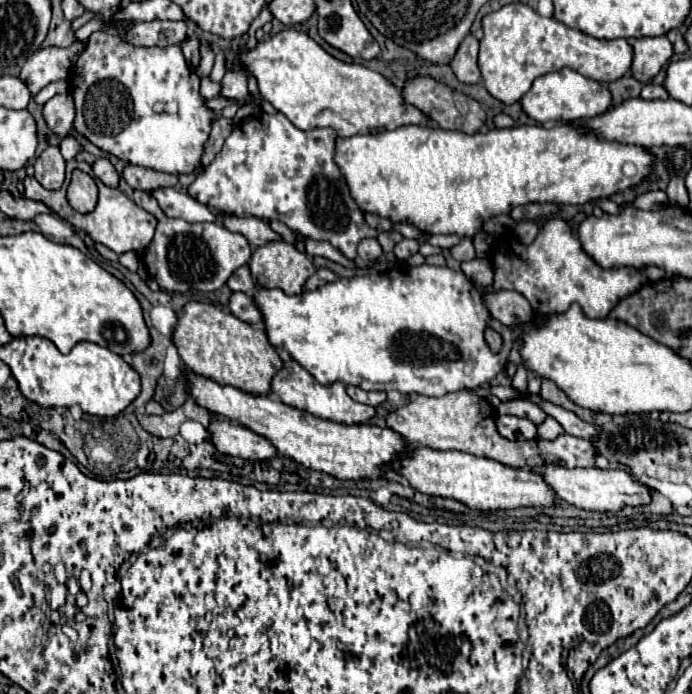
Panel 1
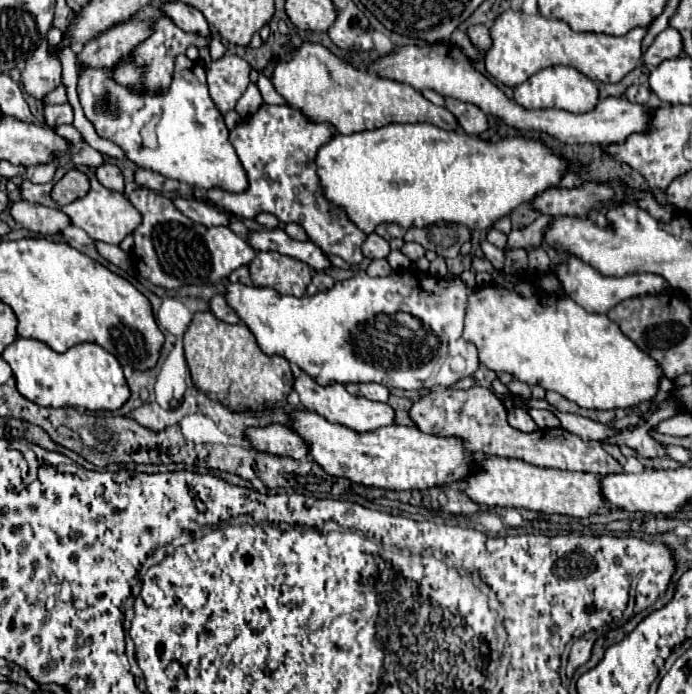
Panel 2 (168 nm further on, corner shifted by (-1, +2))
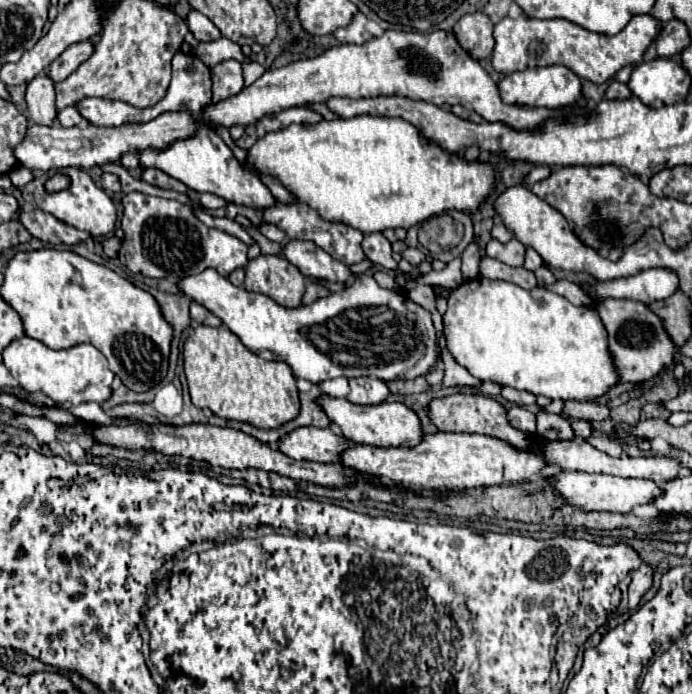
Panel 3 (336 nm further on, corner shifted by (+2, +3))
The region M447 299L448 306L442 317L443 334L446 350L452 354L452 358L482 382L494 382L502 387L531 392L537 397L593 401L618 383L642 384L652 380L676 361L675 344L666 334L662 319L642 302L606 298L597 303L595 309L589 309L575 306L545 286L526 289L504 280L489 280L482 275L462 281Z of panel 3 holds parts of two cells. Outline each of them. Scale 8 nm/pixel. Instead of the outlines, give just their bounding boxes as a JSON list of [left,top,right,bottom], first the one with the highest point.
[[442,275,619,402],[596,298,676,384]]

